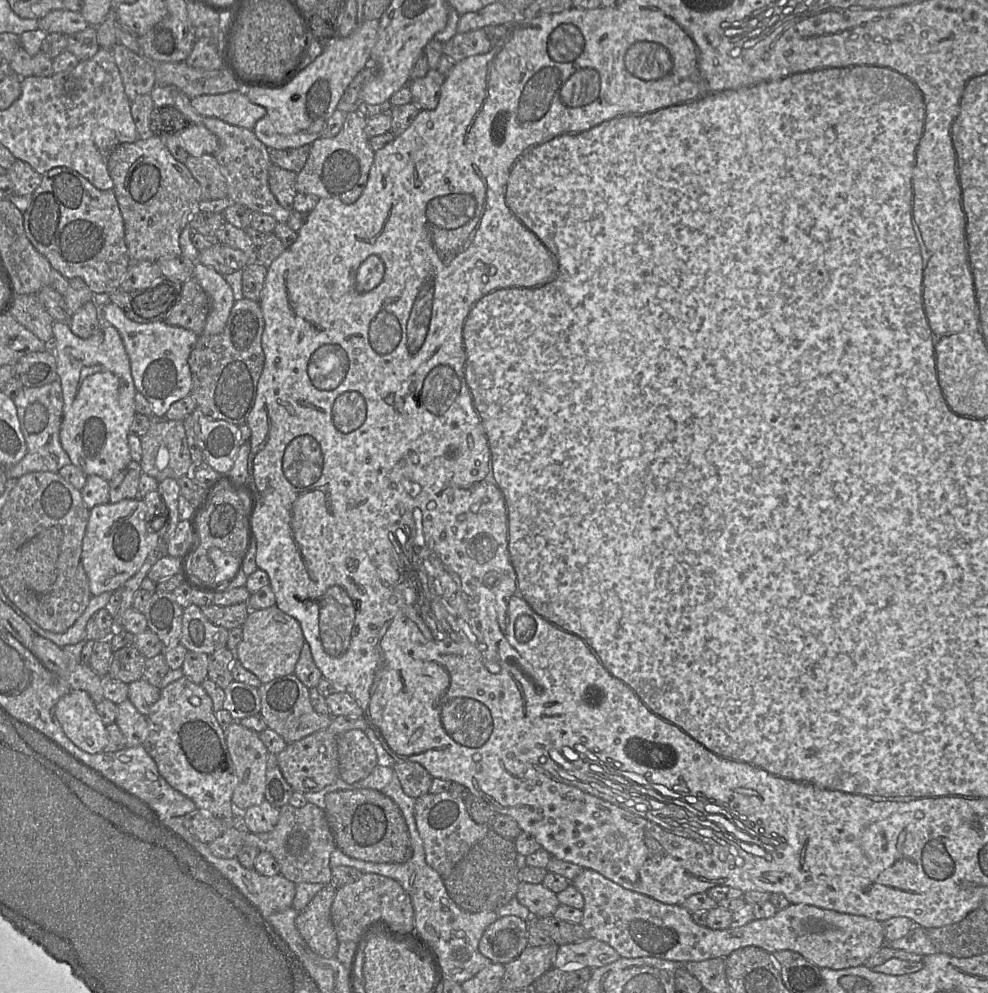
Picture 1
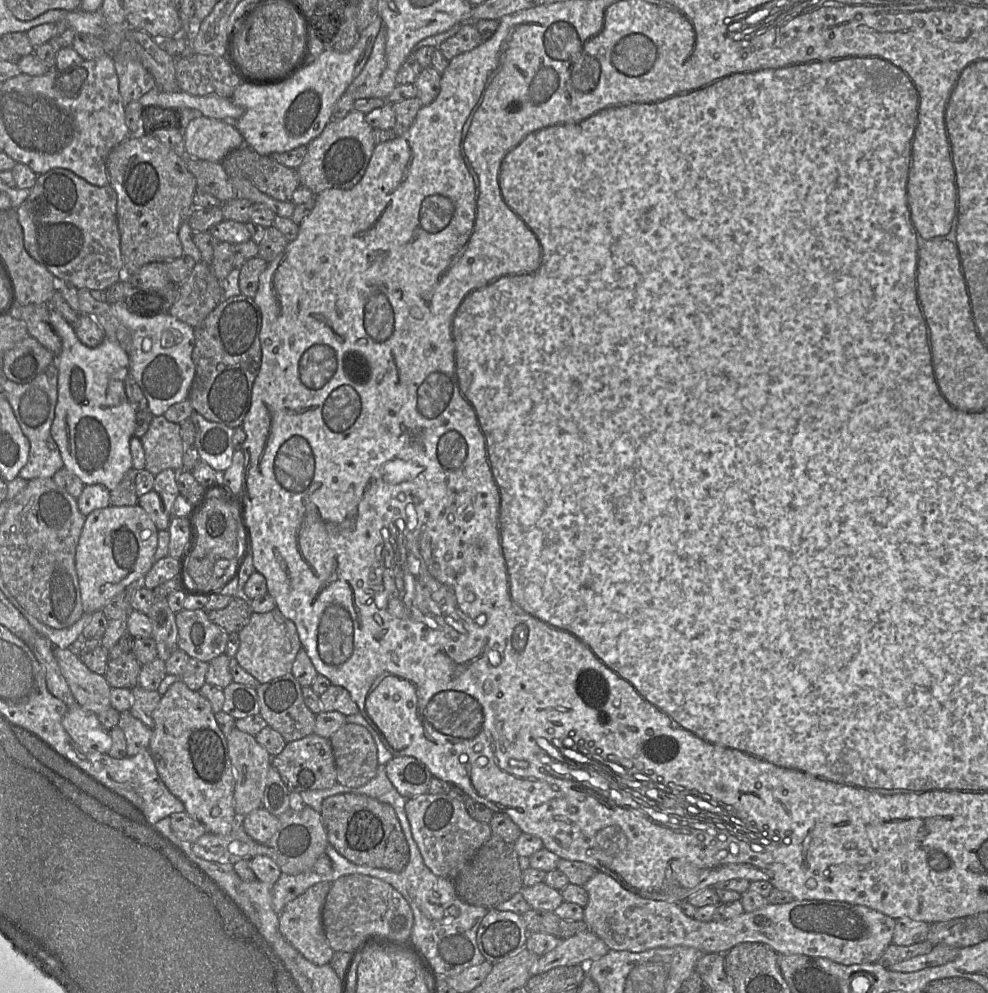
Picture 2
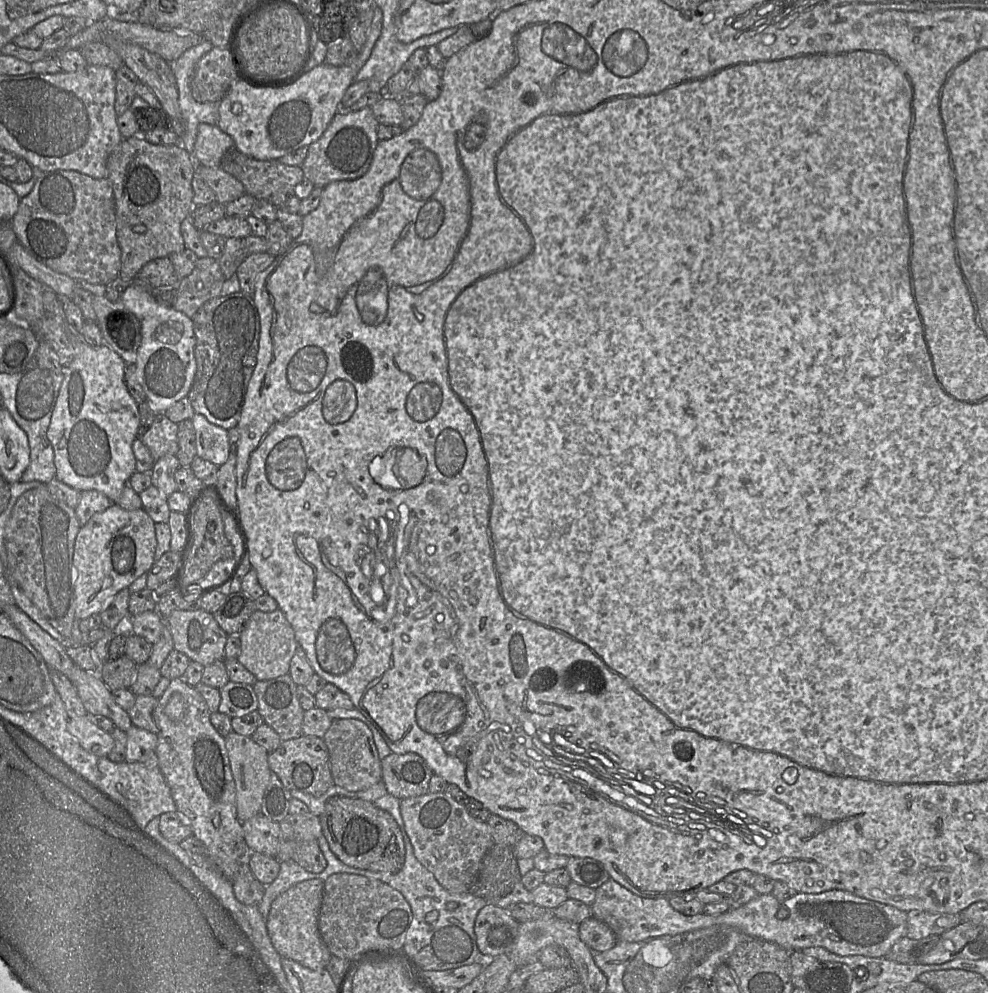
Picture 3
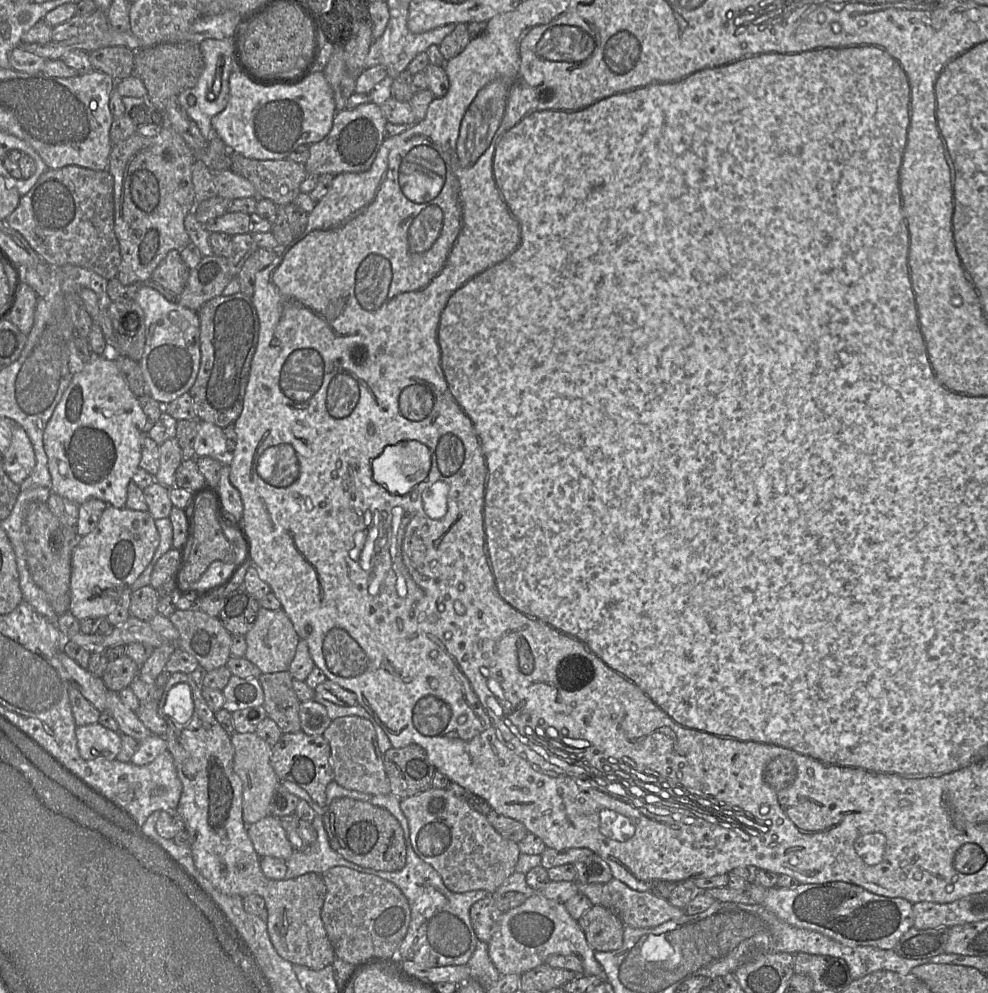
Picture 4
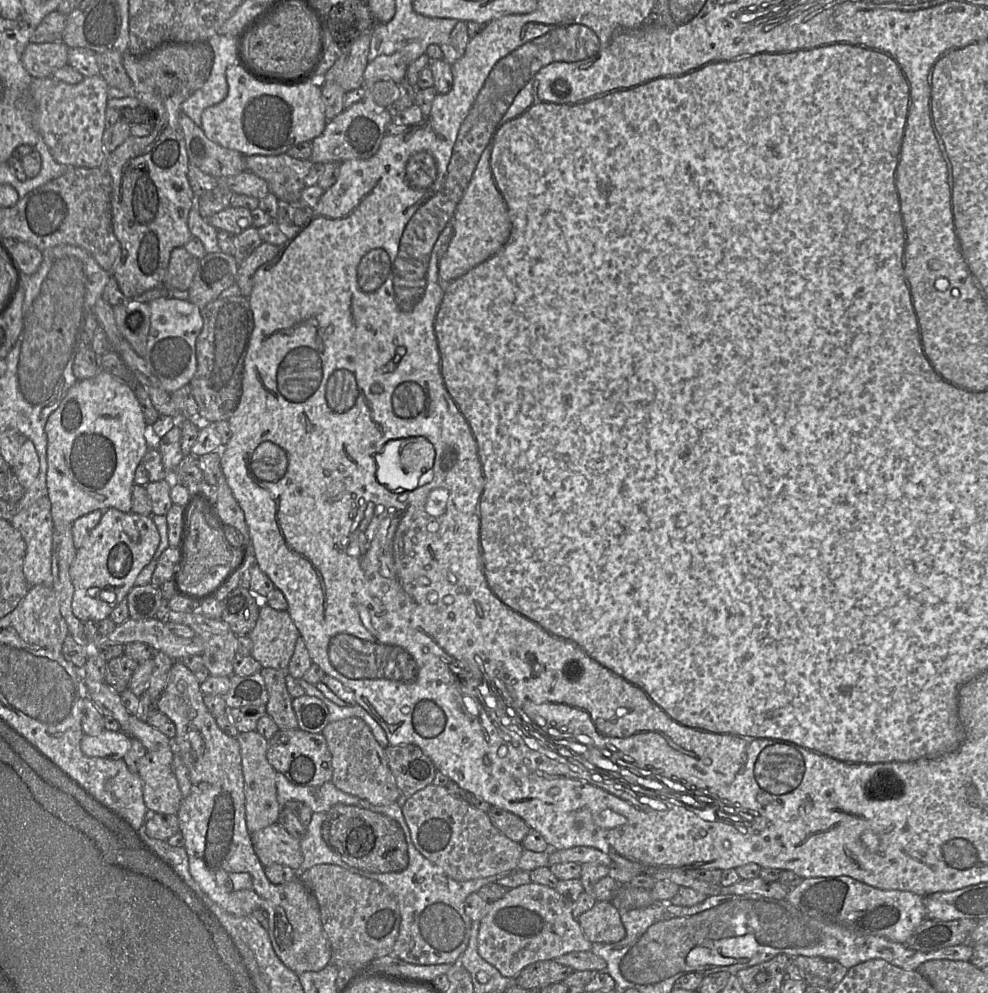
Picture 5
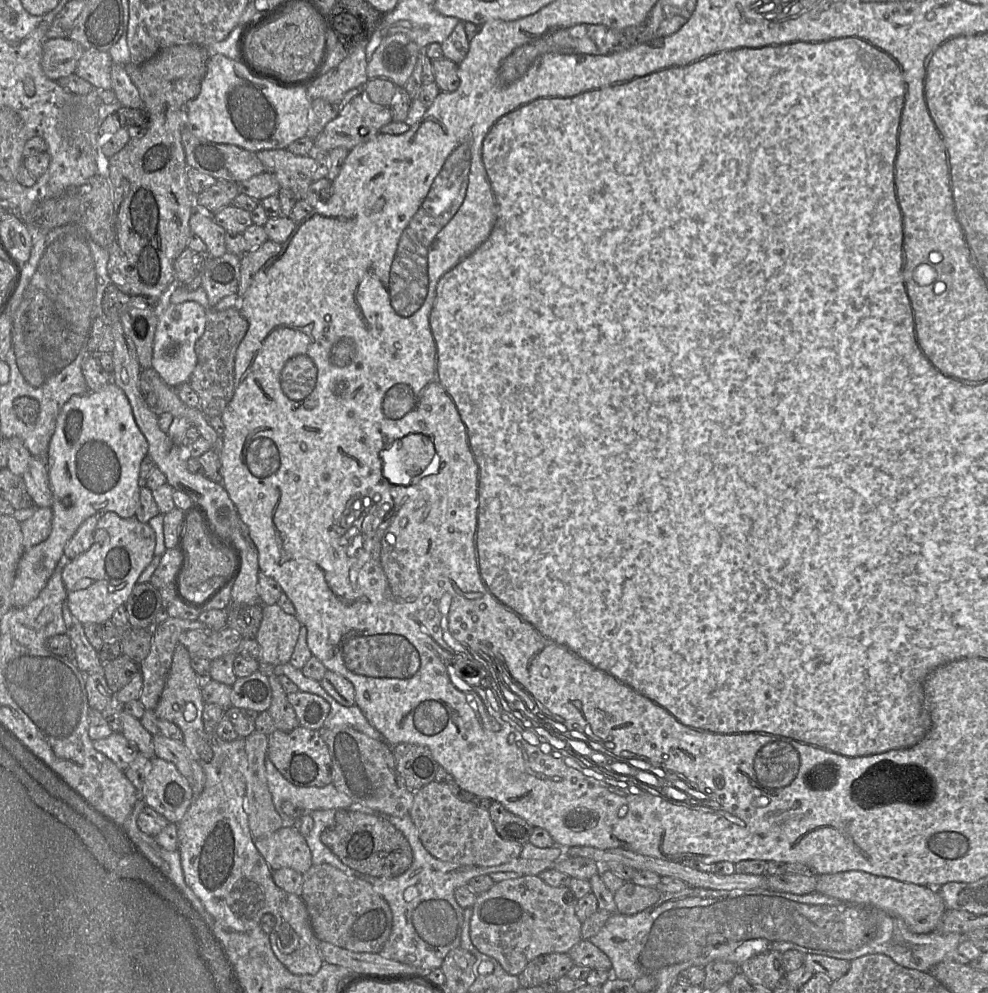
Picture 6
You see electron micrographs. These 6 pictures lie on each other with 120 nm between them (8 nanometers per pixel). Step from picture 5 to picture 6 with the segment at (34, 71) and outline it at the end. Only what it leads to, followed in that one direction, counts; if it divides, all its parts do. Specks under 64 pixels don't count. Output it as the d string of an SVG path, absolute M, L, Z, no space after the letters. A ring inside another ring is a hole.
M68 37L46 39L42 45L41 68L49 79L57 81L75 72L83 51L79 43Z

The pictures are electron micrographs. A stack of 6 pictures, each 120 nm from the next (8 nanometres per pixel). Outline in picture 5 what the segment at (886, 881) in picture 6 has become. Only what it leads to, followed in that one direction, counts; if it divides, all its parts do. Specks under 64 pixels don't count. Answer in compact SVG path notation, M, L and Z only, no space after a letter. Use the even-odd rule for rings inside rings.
M849 876L804 878L799 885L789 889L785 900L802 913L822 922L839 924L858 933L885 937L902 944L926 918L924 897L909 891L878 889Z

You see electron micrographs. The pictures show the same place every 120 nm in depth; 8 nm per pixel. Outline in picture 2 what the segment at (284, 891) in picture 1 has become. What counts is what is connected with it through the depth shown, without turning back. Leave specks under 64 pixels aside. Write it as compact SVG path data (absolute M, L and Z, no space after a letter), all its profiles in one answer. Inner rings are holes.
M168 816L159 820L153 827L165 838L179 847L207 877L217 884L217 886L238 906L248 920L255 926L260 935L272 947L272 943L276 940L279 919L279 914L272 908L272 889L274 884L262 882L258 879L243 881L234 871L234 865L207 861L197 857L191 850L191 845L193 843L183 842L174 835L170 825L170 817Z

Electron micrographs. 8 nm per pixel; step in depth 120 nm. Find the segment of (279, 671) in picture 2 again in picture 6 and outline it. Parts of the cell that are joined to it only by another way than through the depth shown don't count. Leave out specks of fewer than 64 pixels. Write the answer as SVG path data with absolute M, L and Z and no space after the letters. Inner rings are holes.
M278 604L263 605L263 617L255 640L259 644L258 661L262 666L278 666L290 662L302 624L295 615L284 612Z

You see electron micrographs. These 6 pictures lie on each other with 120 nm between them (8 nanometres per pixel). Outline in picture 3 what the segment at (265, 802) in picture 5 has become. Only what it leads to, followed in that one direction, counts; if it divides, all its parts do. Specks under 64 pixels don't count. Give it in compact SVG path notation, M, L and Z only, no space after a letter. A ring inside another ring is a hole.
M233 730L225 737L225 746L236 787L237 817L241 822L245 822L261 813L264 792L271 779L271 770L268 765L269 753L254 742L252 737L237 734Z

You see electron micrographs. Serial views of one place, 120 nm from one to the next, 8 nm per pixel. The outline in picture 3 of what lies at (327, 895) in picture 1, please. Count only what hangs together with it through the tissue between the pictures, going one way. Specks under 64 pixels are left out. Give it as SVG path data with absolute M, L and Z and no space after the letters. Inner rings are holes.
M317 878L301 881L280 894L272 902L266 917L268 935L280 956L296 961L310 969L325 968L332 957L318 928L323 892L324 881Z

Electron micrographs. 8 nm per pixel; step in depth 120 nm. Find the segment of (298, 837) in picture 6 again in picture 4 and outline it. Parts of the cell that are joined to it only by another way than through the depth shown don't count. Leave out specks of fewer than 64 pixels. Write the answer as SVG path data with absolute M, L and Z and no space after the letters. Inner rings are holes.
M271 815L248 825L248 836L260 857L274 857L286 861L294 851L280 819Z

